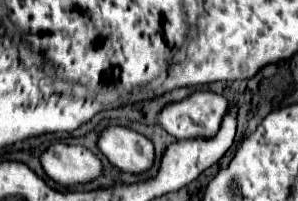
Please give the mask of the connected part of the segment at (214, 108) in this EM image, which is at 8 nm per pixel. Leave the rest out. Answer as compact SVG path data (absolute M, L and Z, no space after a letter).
M197 90L179 102L165 104L159 114L159 126L169 132L177 140L189 140L197 136L213 136L219 126L221 118L229 102L211 92L211 90Z

